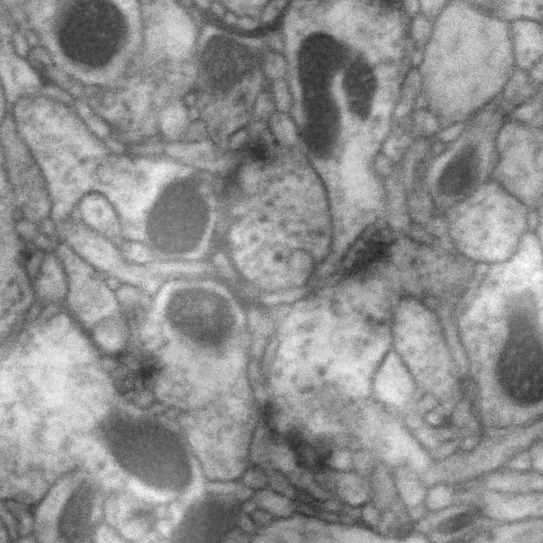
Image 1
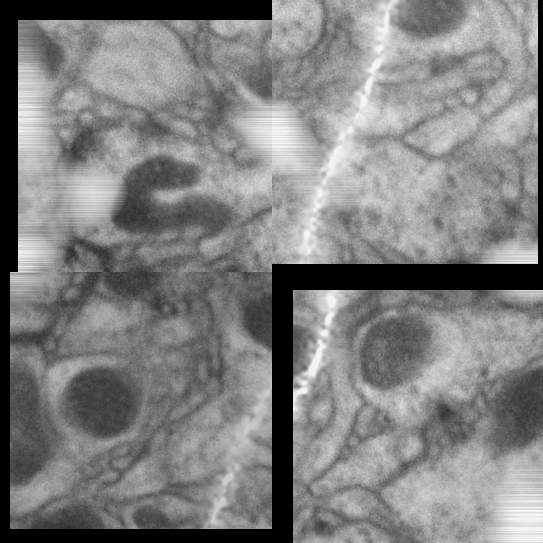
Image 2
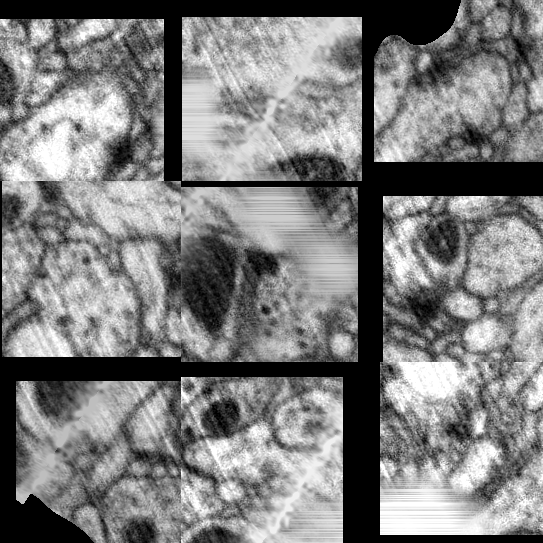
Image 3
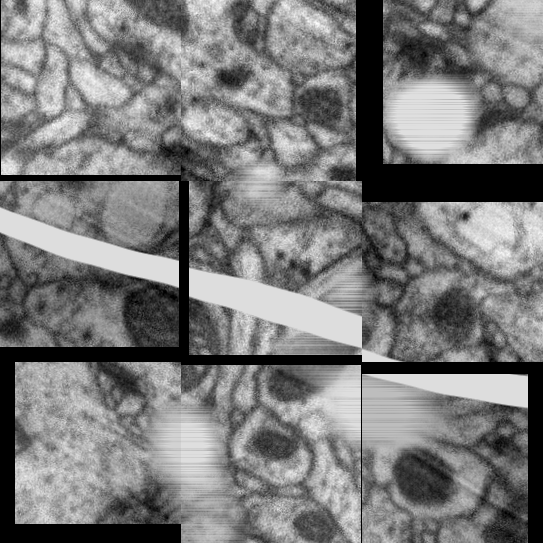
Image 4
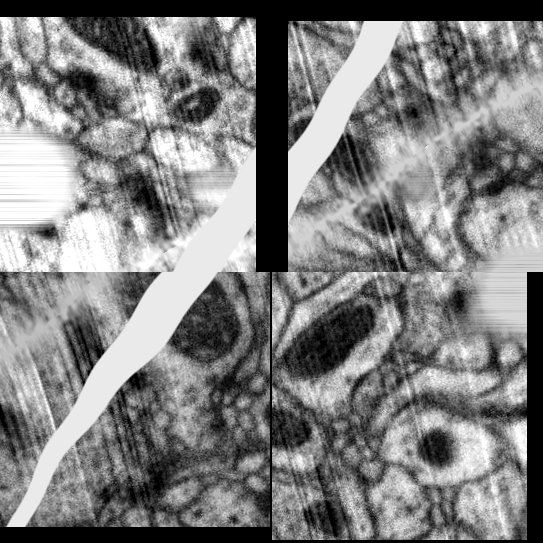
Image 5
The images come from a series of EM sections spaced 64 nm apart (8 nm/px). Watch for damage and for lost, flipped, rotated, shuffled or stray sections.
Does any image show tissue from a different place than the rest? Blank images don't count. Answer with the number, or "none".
none

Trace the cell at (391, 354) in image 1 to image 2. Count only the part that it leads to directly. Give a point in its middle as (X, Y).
(437, 135)

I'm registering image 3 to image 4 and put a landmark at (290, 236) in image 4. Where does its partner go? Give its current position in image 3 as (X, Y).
(309, 299)

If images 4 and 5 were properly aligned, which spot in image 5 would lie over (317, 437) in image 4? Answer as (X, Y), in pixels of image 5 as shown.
(326, 424)

